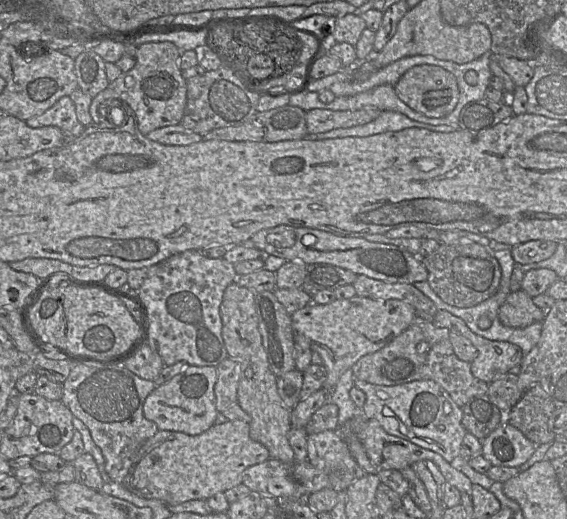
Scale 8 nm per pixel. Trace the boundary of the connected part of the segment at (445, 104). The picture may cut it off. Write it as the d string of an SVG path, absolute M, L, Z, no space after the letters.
M435 65L410 68L394 85L394 90L411 109L429 118L449 115L459 99L456 77Z

